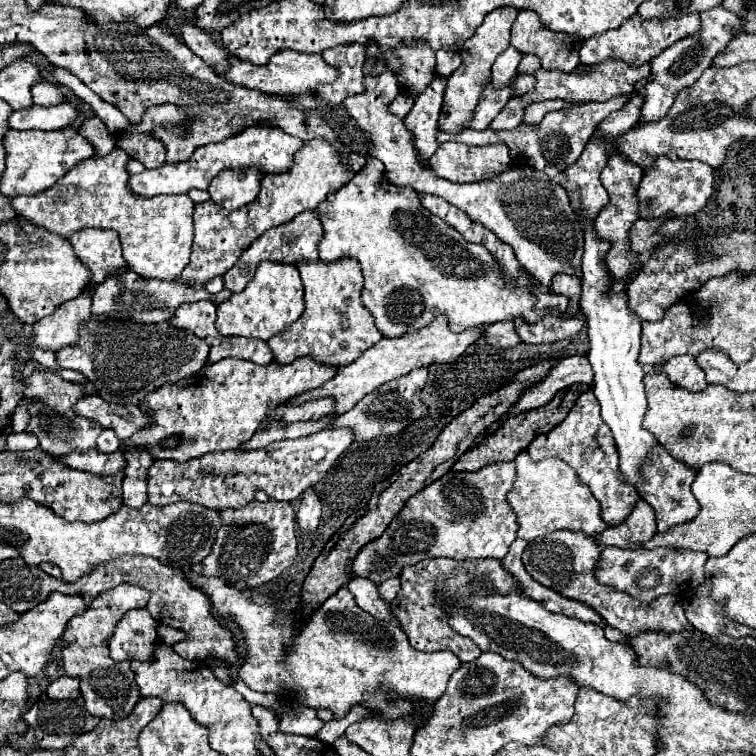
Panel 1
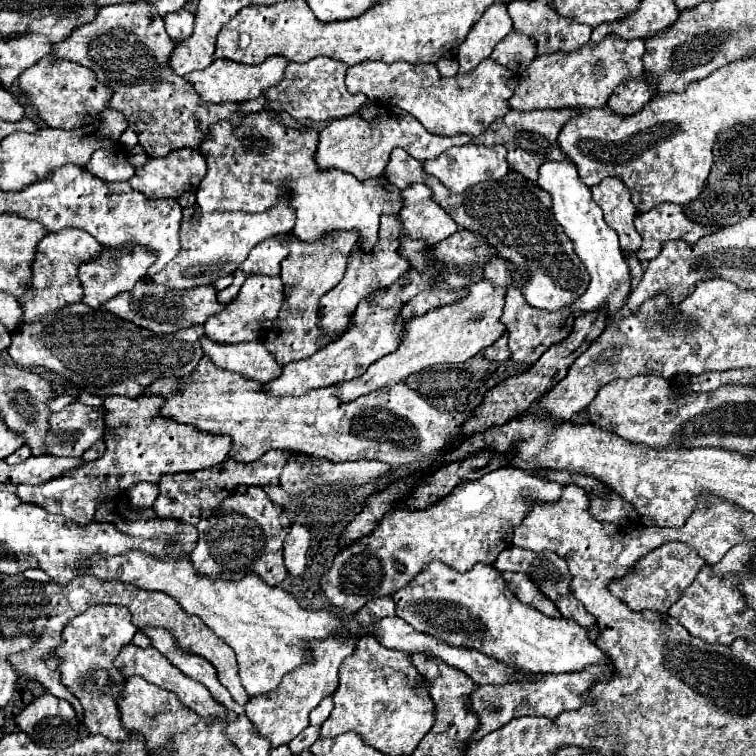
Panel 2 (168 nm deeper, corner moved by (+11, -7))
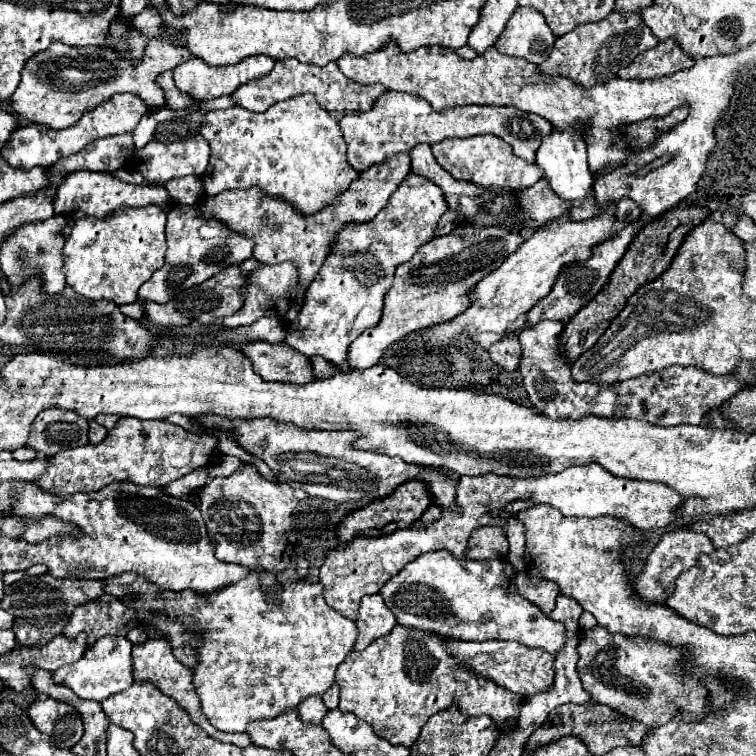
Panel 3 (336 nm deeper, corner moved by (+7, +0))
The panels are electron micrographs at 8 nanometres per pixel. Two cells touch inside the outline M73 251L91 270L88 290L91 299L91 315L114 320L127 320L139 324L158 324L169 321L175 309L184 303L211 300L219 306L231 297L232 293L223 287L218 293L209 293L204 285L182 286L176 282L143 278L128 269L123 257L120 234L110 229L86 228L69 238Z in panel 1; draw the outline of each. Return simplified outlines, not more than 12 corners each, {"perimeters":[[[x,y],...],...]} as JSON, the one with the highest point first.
{"perimeters":[[[86,228],[69,238],[90,283],[124,272],[120,234]],[[128,268],[90,283],[92,316],[169,321],[184,303],[232,295],[182,286]]]}

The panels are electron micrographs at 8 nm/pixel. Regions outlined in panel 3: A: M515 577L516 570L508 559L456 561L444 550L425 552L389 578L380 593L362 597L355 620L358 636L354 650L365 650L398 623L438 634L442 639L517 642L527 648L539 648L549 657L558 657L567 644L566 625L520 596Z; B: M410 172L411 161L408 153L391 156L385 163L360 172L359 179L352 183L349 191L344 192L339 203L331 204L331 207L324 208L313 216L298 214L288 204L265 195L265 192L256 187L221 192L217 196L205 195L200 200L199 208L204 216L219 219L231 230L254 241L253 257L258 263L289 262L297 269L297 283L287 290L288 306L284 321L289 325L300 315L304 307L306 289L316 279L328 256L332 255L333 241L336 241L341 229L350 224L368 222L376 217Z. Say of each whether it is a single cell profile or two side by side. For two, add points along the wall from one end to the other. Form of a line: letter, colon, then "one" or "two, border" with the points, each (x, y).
A: two, border (380, 593), (385, 605), (397, 622)
B: one

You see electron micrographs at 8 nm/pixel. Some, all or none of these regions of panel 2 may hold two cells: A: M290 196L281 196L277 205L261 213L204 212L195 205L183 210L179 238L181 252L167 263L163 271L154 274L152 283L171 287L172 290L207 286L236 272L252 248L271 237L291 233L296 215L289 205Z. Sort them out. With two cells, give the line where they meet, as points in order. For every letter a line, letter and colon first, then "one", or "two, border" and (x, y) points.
A: one

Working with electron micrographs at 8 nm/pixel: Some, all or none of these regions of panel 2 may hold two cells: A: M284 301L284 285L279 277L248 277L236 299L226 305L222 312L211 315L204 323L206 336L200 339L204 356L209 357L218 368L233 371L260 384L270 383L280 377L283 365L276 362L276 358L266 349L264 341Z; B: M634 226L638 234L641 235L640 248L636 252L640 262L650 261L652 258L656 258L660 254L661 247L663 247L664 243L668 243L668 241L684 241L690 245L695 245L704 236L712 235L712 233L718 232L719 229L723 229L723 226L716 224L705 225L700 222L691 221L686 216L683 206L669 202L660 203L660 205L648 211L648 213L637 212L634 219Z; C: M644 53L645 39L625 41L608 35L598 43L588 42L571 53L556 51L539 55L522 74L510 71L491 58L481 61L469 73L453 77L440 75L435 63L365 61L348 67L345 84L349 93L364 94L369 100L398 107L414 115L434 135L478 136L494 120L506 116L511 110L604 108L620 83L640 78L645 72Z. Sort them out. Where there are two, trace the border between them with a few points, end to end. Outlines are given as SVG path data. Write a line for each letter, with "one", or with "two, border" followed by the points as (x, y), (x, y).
A: two, border (206, 336), (216, 342), (224, 343), (256, 340), (263, 342)
B: one
C: two, border (519, 74), (517, 84), (514, 87), (515, 90), (507, 101), (511, 109)

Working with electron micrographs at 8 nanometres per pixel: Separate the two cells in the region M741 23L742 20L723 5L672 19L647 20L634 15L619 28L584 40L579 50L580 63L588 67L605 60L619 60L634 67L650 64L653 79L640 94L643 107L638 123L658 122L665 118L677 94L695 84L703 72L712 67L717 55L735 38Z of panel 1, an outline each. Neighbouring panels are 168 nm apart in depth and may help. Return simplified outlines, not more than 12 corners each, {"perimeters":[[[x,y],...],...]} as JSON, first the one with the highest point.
{"perimeters":[[[723,5],[700,32],[651,60],[638,123],[665,118],[735,38],[742,20]],[[700,13],[634,15],[584,40],[580,63],[650,64],[700,32]]]}

